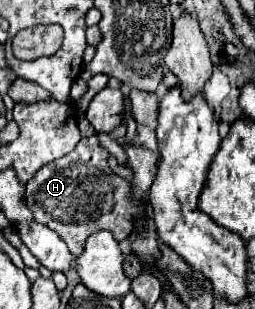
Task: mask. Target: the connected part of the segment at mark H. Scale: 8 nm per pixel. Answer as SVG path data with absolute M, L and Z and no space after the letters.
M97 136L83 138L71 154L43 166L29 180L27 204L33 218L55 230L75 256L83 252L85 240L97 230L113 232L119 242L129 238L135 230L141 202L129 200L129 182L117 176L107 160L109 152L101 146Z

